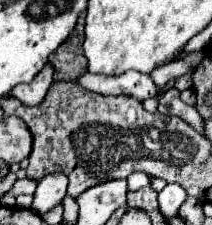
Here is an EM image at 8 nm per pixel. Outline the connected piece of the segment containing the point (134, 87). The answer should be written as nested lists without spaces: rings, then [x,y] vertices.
[[[125,72],[121,76],[103,76],[103,74],[83,74],[83,78],[79,78],[79,84],[87,90],[93,90],[97,94],[125,94],[125,96],[133,96],[139,102],[157,96],[155,84],[151,82],[151,78],[147,74],[139,74],[139,72]]]

